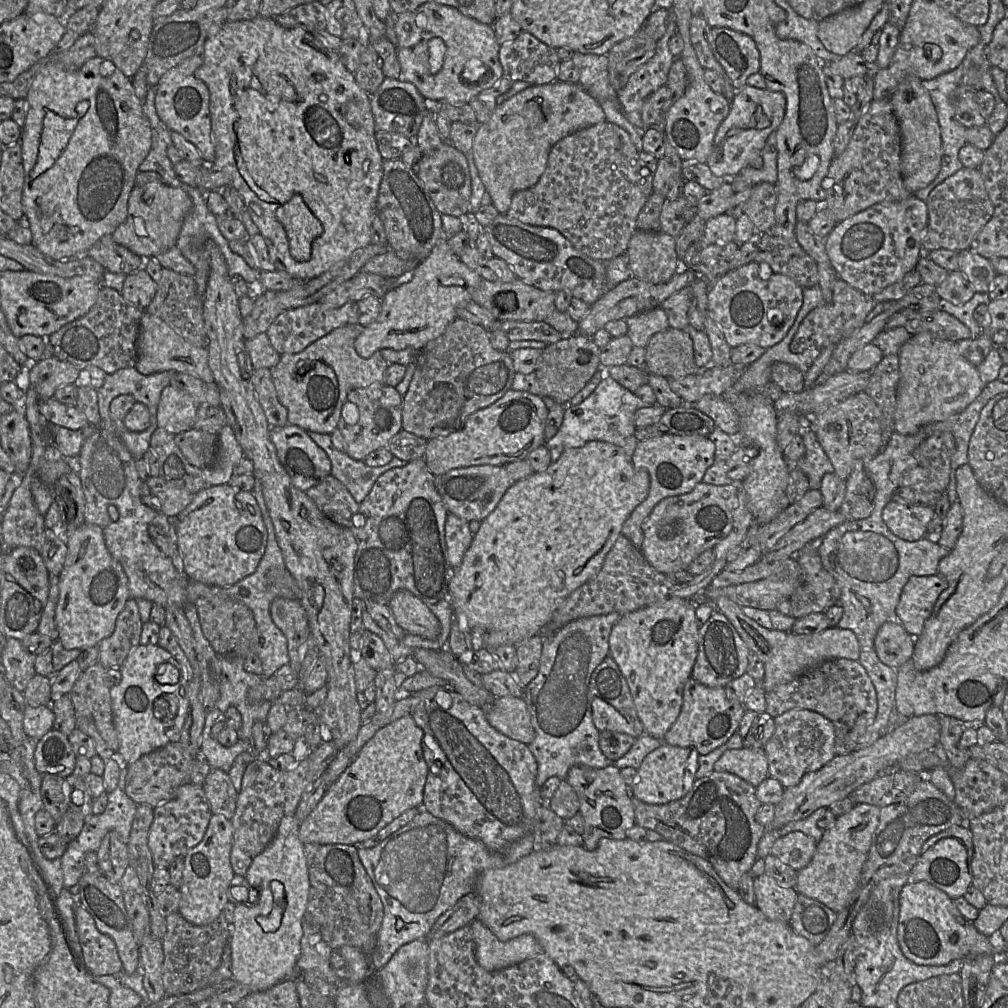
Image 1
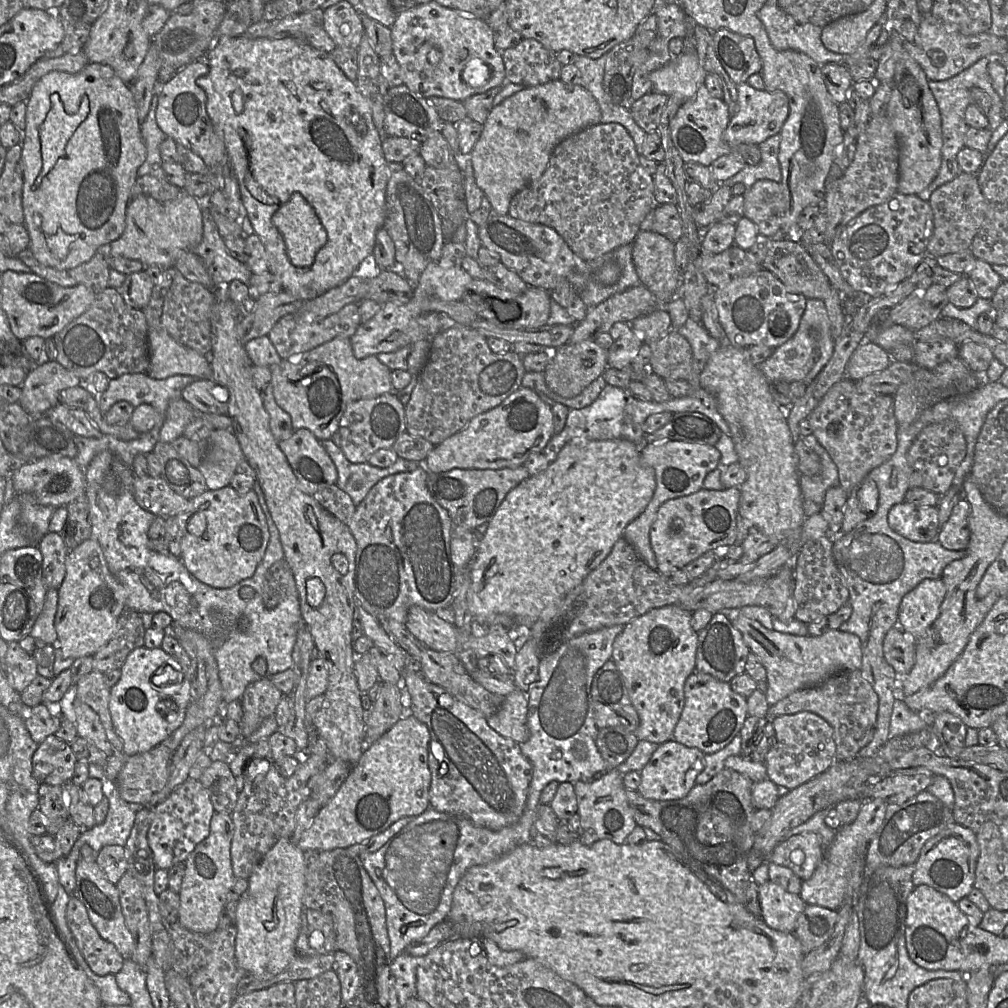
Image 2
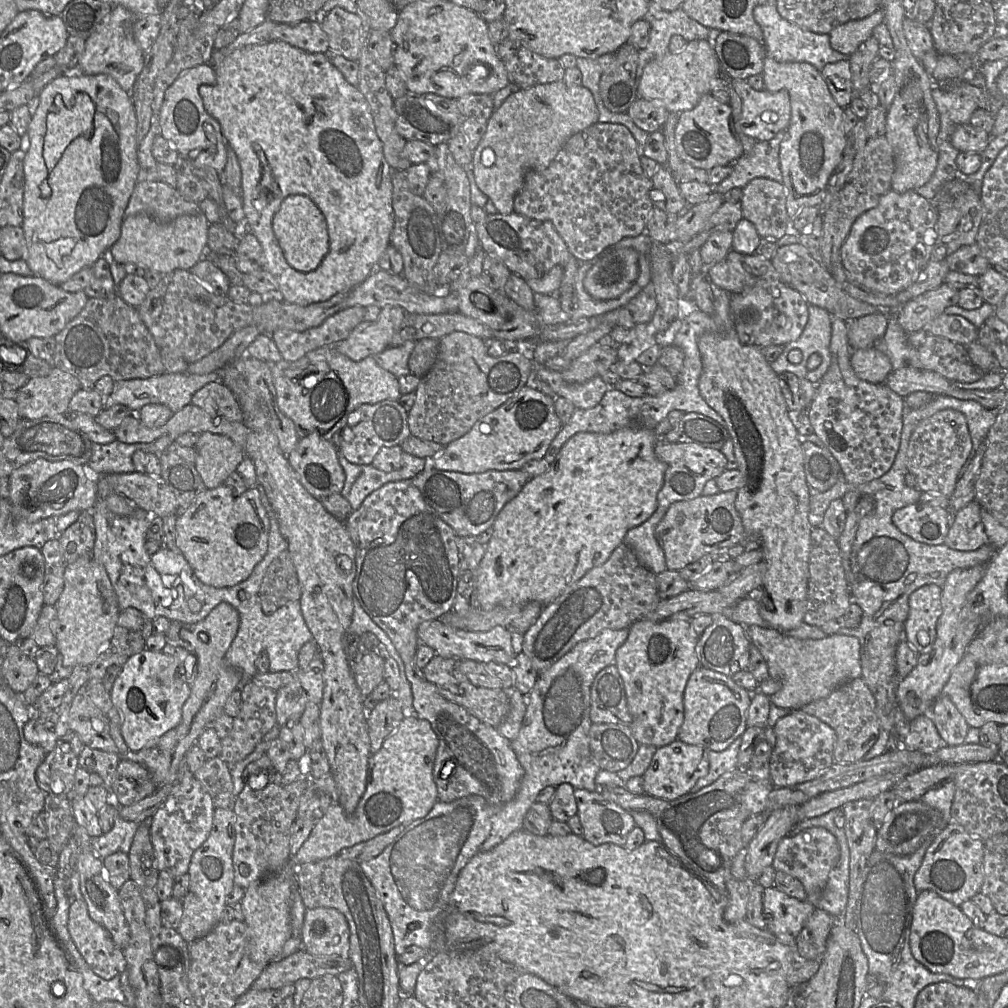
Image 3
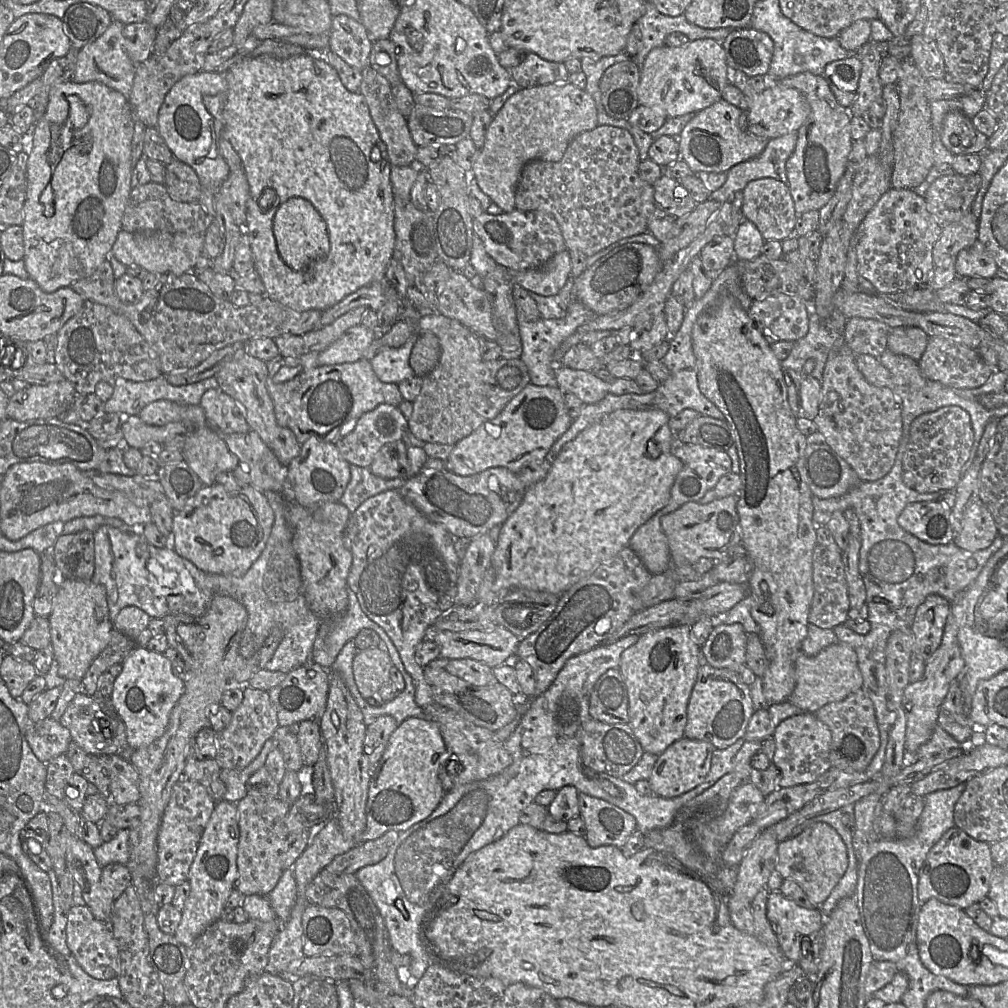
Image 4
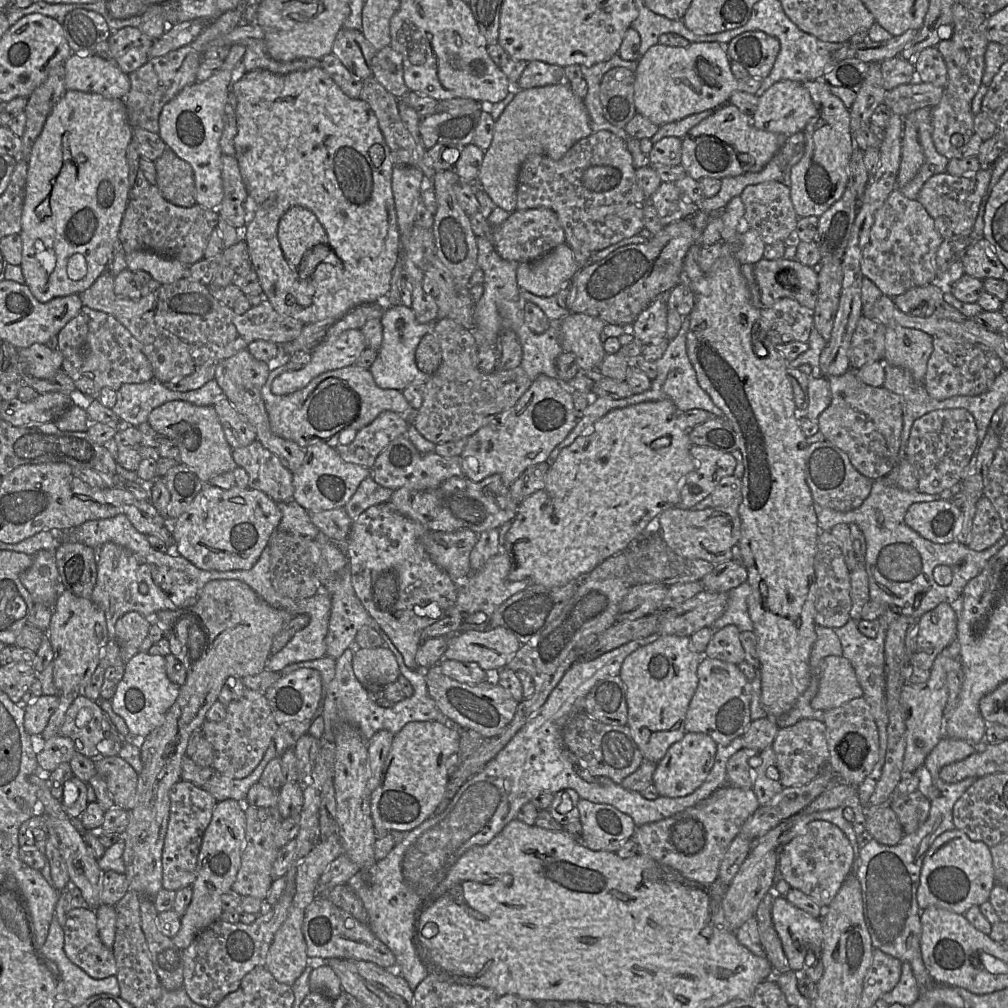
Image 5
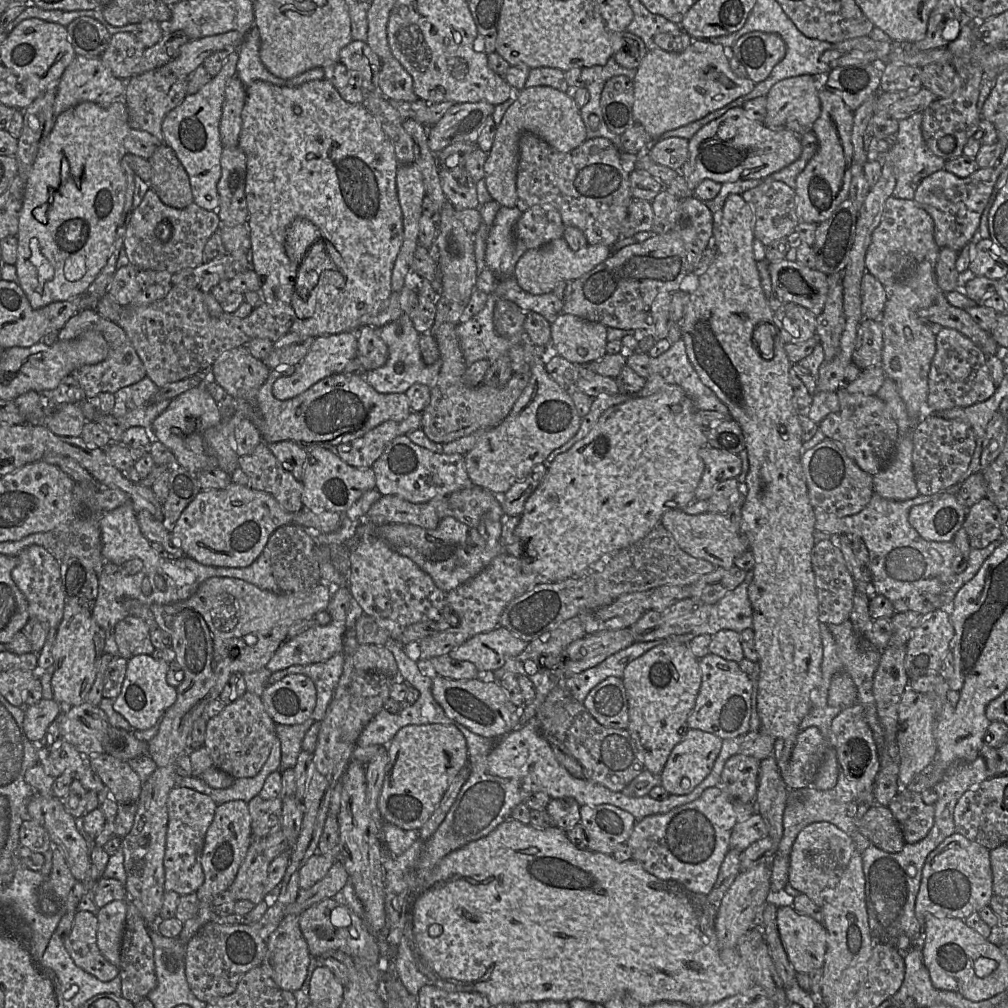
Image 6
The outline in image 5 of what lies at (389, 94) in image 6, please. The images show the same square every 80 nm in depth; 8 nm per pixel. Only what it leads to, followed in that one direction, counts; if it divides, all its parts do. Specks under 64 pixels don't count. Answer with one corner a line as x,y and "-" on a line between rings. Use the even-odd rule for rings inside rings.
390,45
377,50
371,70
374,78
397,99
409,92
404,82
402,57

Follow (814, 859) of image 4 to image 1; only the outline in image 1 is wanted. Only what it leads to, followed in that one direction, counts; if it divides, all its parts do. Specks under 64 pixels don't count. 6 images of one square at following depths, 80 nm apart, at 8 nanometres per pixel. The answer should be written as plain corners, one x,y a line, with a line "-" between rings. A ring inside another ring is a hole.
795,831
778,838
771,848
771,854
798,872
810,863
816,846
813,838

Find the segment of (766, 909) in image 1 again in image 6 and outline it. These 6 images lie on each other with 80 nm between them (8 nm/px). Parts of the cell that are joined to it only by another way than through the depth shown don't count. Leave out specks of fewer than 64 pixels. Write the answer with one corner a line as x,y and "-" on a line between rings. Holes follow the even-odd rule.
780,906
776,913
778,932
787,957
796,973
809,974
823,968
827,950
827,931
822,923
796,911
792,906

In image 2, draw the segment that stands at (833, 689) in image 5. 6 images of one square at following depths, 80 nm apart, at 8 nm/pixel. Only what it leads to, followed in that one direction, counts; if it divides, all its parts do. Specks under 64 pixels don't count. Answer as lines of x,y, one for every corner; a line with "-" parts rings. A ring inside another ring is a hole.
740,609
720,612
741,632
750,651
761,659
766,668
766,698
770,706
795,691
818,686
842,670
861,670
862,646
856,634
831,630
821,636
798,636
769,630
757,620
745,617

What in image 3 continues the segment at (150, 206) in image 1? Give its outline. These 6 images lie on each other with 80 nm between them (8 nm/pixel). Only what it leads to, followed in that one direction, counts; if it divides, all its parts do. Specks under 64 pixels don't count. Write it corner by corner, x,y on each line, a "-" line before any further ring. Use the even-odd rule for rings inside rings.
202,212
182,215
168,223
158,222
145,214
126,216
121,224
121,235
109,249
109,254
119,264
133,263
160,274
176,269
189,271
208,249
208,227
209,223

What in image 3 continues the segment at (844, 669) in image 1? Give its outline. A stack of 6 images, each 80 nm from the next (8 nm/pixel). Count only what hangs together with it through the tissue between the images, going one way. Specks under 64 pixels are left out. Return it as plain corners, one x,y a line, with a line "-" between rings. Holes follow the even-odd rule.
862,677
848,681
828,697
811,702
801,710
817,717
835,731
834,763
852,763
862,760
879,736
876,700

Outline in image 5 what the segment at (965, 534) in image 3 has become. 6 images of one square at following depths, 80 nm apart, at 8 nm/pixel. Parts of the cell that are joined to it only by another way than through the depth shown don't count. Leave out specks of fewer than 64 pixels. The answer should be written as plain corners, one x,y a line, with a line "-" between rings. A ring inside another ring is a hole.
982,496
976,504
967,547
974,551
983,551
995,544
1002,536
1004,531
999,514
989,499

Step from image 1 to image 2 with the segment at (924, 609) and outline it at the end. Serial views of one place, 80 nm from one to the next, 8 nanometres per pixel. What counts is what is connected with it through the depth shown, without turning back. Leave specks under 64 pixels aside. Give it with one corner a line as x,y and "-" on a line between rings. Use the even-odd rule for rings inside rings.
924,579
902,598
898,622
911,634
915,645
938,617
945,592
942,579

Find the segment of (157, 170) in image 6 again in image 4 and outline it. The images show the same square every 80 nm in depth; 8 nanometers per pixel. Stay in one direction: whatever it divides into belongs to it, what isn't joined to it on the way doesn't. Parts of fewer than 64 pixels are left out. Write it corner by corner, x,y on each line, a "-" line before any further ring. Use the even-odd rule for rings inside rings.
174,158
166,164
163,184
173,200
199,202
202,186
196,172
186,163

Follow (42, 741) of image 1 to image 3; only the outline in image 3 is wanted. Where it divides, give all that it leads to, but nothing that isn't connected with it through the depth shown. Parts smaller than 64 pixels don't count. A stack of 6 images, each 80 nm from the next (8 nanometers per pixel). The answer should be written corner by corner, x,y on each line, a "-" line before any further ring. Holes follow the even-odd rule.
60,741
37,768
37,784
48,795
66,798
73,788
78,767
78,756
67,743

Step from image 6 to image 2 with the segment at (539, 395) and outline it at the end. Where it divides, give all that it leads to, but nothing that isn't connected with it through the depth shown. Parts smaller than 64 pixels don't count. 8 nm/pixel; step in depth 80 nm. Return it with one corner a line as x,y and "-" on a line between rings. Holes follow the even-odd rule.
520,387
498,406
475,416
459,432
436,445
425,458
427,470
433,473
452,469
516,468
533,453
543,452
555,435
551,406
531,389

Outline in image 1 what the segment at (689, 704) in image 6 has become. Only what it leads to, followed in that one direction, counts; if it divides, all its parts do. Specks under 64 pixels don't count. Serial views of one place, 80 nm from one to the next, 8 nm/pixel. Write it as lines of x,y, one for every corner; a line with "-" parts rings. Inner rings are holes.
672,598
621,615
619,621
612,627
609,637
609,655
617,663
628,683
645,734
659,740
663,740
680,714
684,687
691,678
698,654
699,627
696,623
696,605
693,601

